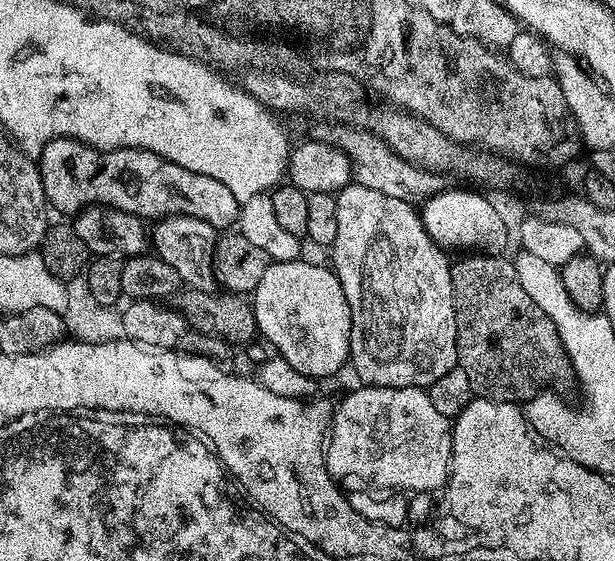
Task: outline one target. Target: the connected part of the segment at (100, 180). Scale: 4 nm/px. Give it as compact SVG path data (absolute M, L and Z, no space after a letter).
M53 139L42 149L39 166L48 206L68 217L76 216L90 205L100 205L138 215L146 221L186 215L207 221L218 229L229 229L232 223L234 226L238 222L241 213L235 193L223 181L215 181L215 177L203 173L191 173L191 169L166 163L143 149L116 147L113 151L99 151L78 139Z

